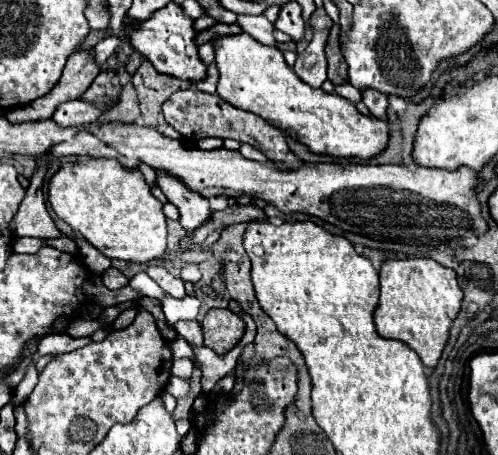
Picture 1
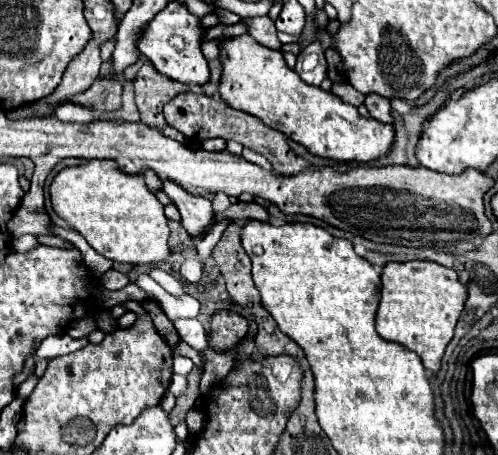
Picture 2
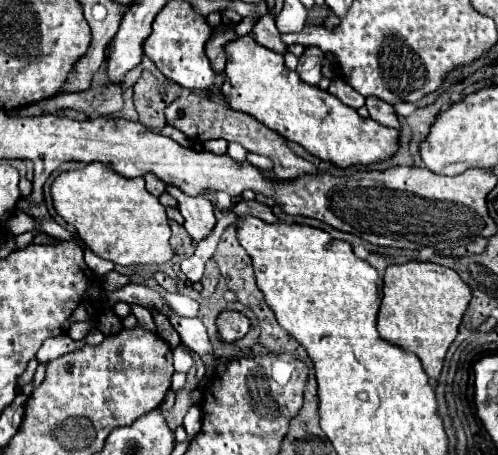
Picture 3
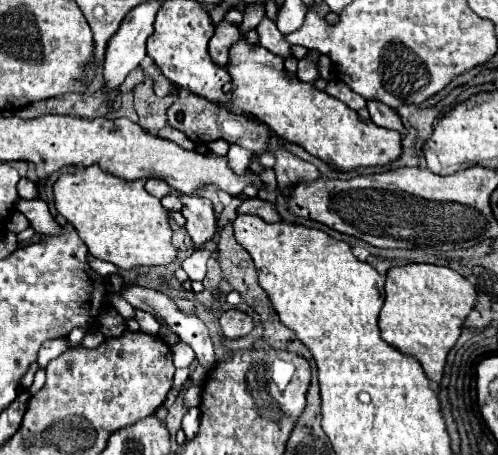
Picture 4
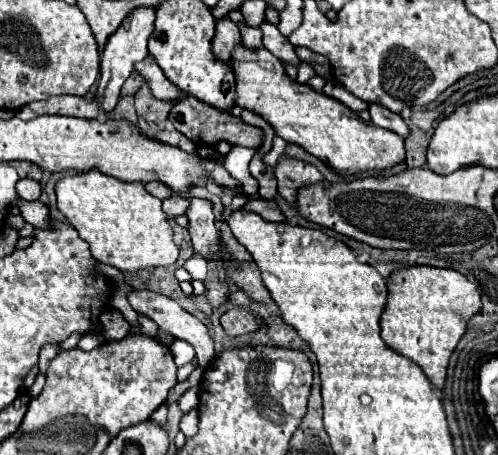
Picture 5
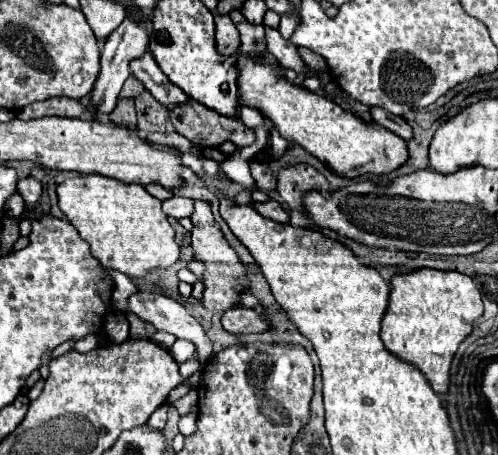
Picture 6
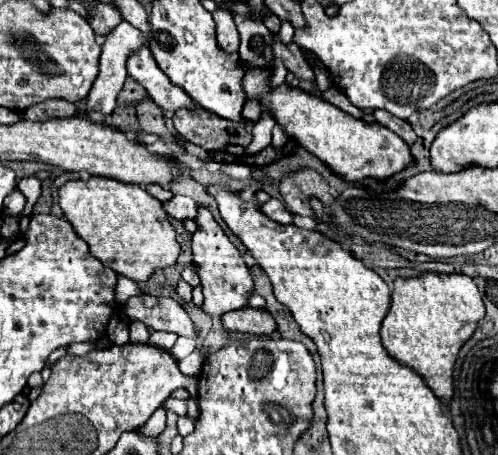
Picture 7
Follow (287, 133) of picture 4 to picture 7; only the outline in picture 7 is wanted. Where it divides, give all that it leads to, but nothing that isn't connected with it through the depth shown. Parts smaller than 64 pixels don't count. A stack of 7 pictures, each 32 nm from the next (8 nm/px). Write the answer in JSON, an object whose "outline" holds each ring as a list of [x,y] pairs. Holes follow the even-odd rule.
{"outline":[[[262,68],[244,70],[246,70],[244,90],[248,98],[258,98],[262,104],[266,104],[272,110],[276,122],[282,124],[284,130],[288,132],[288,138],[294,138],[302,148],[318,156],[342,180],[364,182],[368,178],[374,178],[378,182],[384,182],[396,172],[402,172],[414,164],[414,156],[408,144],[386,126],[356,120],[342,112],[340,108],[326,102],[324,98],[316,98],[298,88],[288,88],[286,84],[272,90],[270,88],[272,72],[268,70],[266,72]]]}

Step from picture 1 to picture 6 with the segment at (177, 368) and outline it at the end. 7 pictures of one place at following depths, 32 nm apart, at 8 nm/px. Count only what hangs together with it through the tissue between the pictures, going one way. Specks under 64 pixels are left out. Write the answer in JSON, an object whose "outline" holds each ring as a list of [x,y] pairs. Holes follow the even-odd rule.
{"outline":[[[176,340],[174,346],[170,348],[170,352],[172,352],[174,360],[176,360],[178,364],[182,364],[186,358],[190,358],[190,356],[196,352],[196,346],[194,346],[190,340]]]}

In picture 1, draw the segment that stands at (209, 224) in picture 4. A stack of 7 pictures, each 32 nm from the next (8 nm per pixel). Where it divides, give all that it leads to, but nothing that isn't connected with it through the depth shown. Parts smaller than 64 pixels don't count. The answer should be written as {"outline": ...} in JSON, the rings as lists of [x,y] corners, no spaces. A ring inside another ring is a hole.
{"outline":[[[158,174],[158,186],[166,194],[166,198],[180,210],[180,224],[188,232],[194,232],[196,228],[200,228],[200,224],[206,224],[208,216],[212,216],[208,198],[198,196],[196,192],[190,192],[174,176]]]}

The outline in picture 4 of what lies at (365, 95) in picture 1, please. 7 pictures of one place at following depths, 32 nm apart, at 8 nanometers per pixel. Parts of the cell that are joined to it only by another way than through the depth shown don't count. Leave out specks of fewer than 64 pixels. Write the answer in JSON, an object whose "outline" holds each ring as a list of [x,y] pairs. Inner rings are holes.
{"outline":[[[368,102],[368,112],[370,112],[370,118],[374,124],[386,126],[386,128],[396,130],[404,136],[406,126],[402,124],[402,118],[392,108],[388,108],[386,104],[380,104],[380,102]]]}

